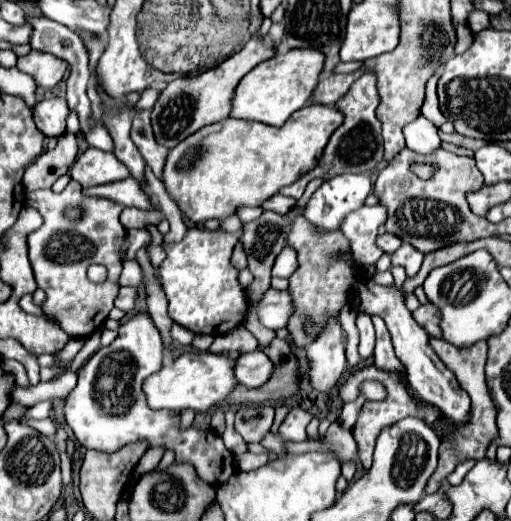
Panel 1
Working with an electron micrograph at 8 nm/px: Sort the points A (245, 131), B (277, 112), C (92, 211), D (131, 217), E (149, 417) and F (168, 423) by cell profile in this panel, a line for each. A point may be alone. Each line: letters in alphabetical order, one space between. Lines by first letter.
A
B
C
D
E F

